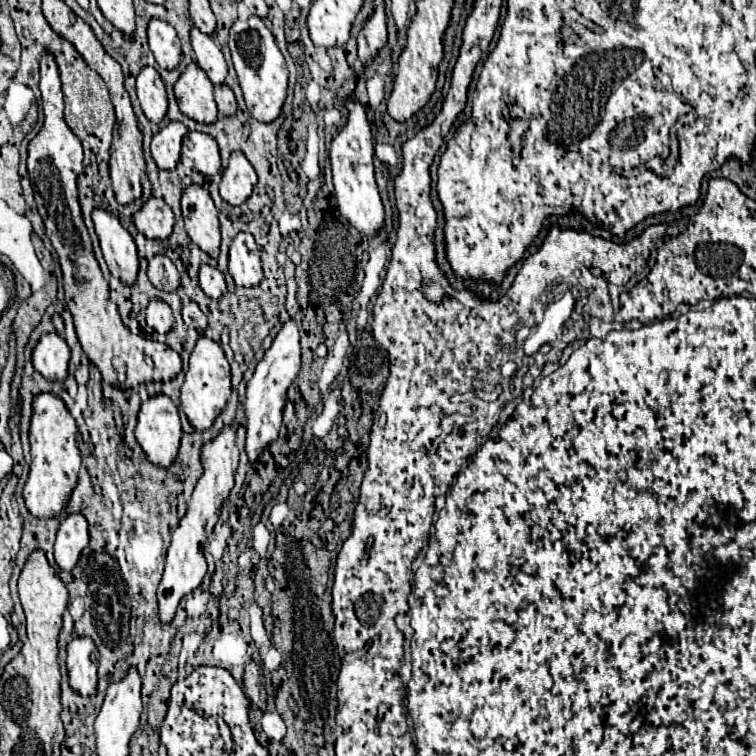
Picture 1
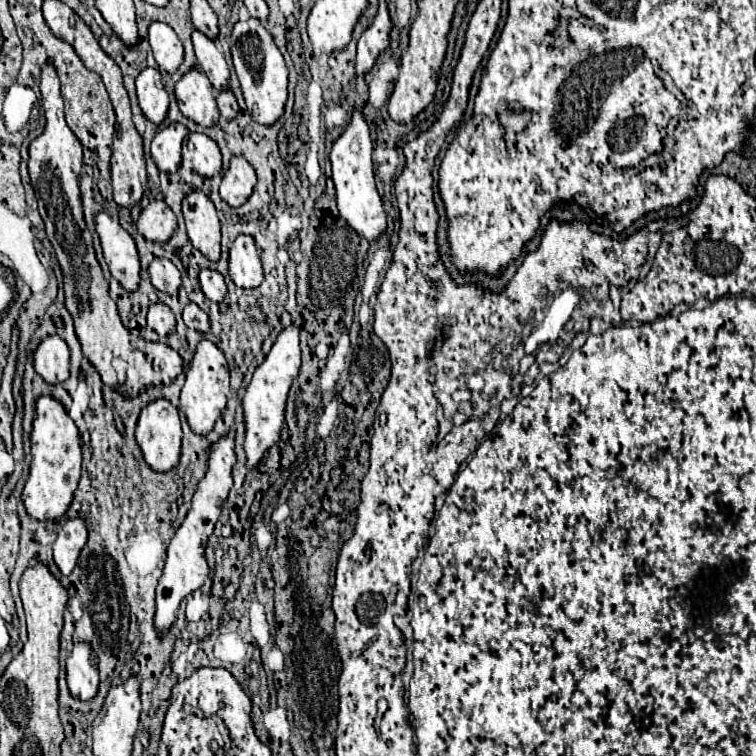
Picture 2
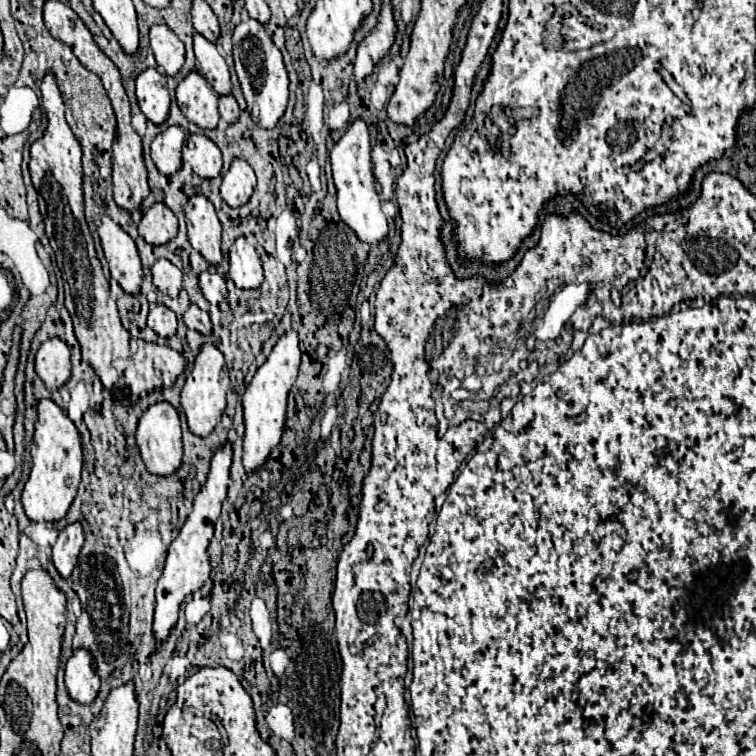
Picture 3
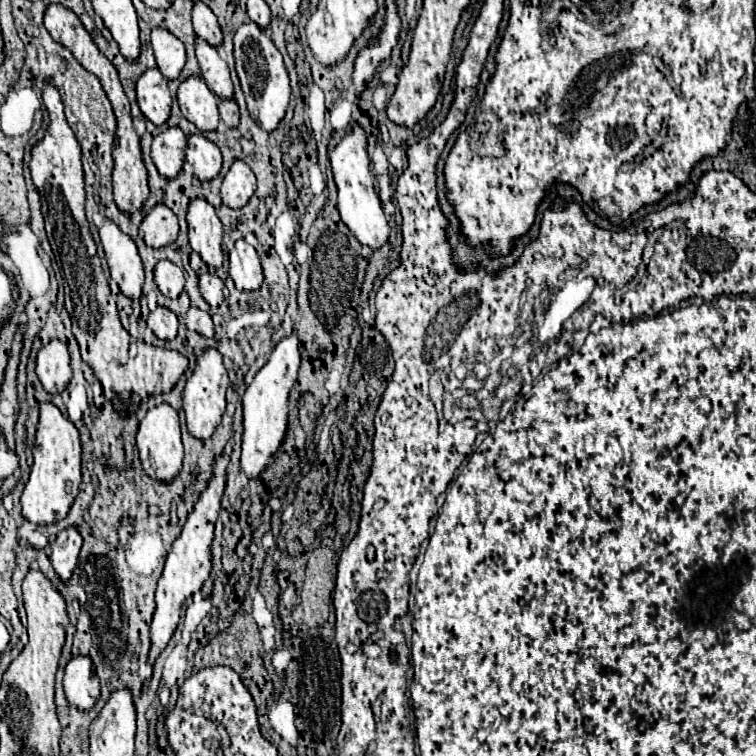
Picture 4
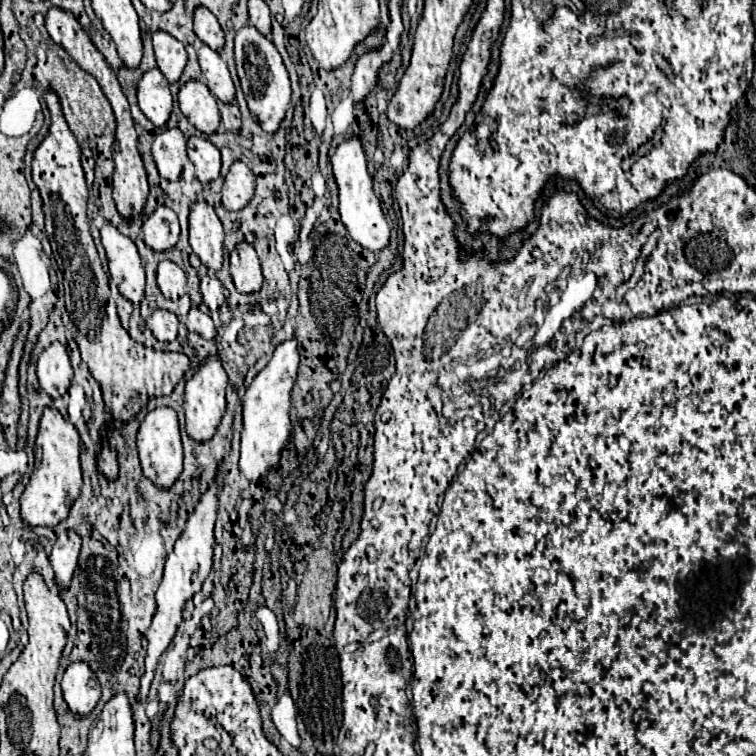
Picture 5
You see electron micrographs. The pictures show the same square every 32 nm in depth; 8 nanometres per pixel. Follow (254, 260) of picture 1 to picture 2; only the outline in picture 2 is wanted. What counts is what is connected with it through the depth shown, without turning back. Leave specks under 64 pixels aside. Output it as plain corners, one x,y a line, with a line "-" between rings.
240,234
230,248
230,278
240,288
256,288
262,284
262,264
252,236

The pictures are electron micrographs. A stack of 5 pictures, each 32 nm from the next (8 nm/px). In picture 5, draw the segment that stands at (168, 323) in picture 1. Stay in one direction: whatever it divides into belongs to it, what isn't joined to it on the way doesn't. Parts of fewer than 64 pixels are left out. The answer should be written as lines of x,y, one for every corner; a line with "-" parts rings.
156,310
148,320
148,328
160,342
172,342
178,336
178,318
168,310

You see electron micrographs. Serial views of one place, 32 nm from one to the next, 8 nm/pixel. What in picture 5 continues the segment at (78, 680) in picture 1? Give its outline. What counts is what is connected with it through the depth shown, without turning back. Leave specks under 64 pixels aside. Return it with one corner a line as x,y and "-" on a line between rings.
78,660
66,668
62,678
62,692
66,704
78,716
86,716
100,700
100,682
96,680
96,674
88,668
88,664
84,664
84,660

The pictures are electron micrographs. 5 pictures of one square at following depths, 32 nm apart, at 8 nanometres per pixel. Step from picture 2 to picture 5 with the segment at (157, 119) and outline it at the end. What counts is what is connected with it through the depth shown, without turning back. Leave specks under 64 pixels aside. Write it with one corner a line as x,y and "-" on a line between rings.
158,68
148,70
138,82
138,106
154,126
164,126
172,110
168,80

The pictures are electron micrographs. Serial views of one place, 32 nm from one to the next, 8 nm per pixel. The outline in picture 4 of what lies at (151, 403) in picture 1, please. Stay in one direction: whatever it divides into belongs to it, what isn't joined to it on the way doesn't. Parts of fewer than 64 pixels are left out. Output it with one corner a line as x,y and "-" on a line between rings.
158,404
146,412
140,420
136,444
140,450
140,460
148,476
156,480
172,480
182,468
182,440
180,440
180,422
178,412
170,404

